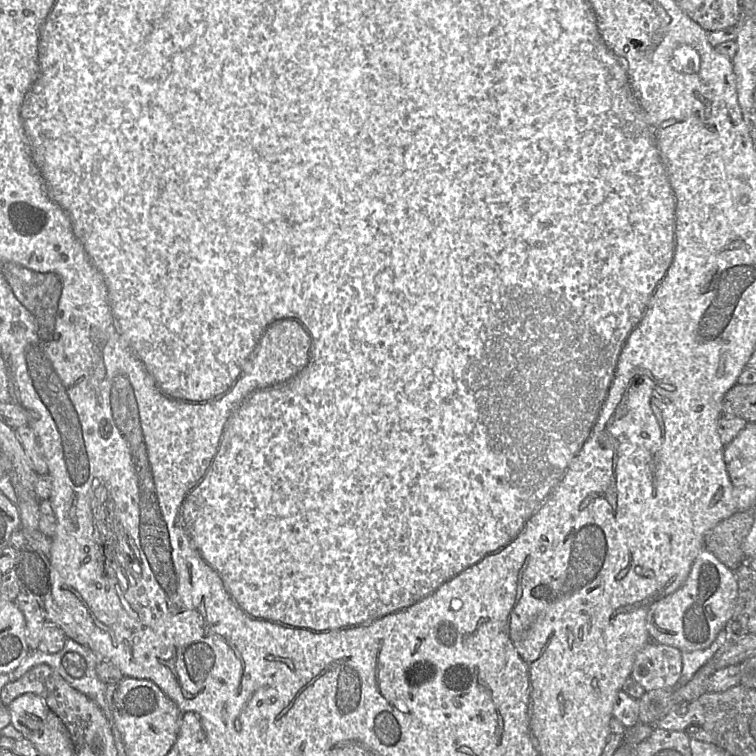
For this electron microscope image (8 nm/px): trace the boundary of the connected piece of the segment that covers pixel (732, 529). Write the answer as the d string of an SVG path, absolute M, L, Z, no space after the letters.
M753 510L737 511L719 522L705 535L705 548L725 566L735 571L746 563L741 545L753 524Z

